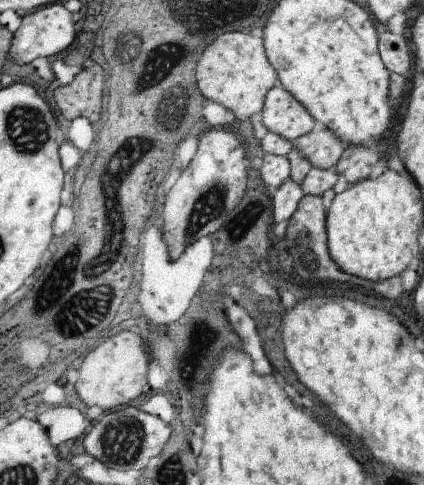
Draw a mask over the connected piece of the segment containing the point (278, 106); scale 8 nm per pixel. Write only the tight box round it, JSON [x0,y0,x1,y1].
[262,84,316,142]

